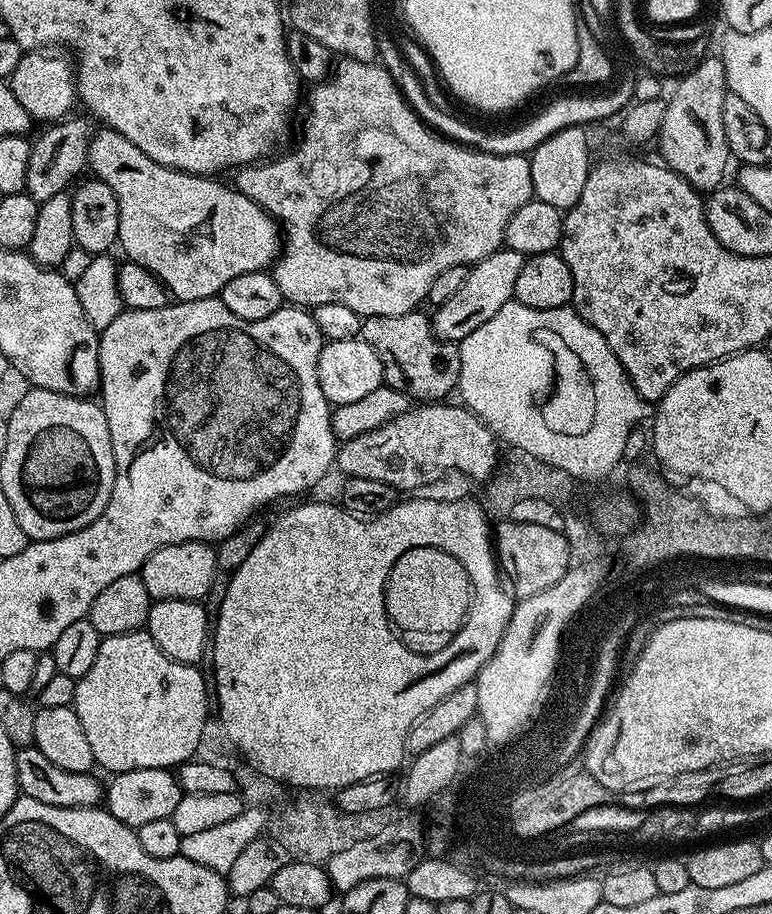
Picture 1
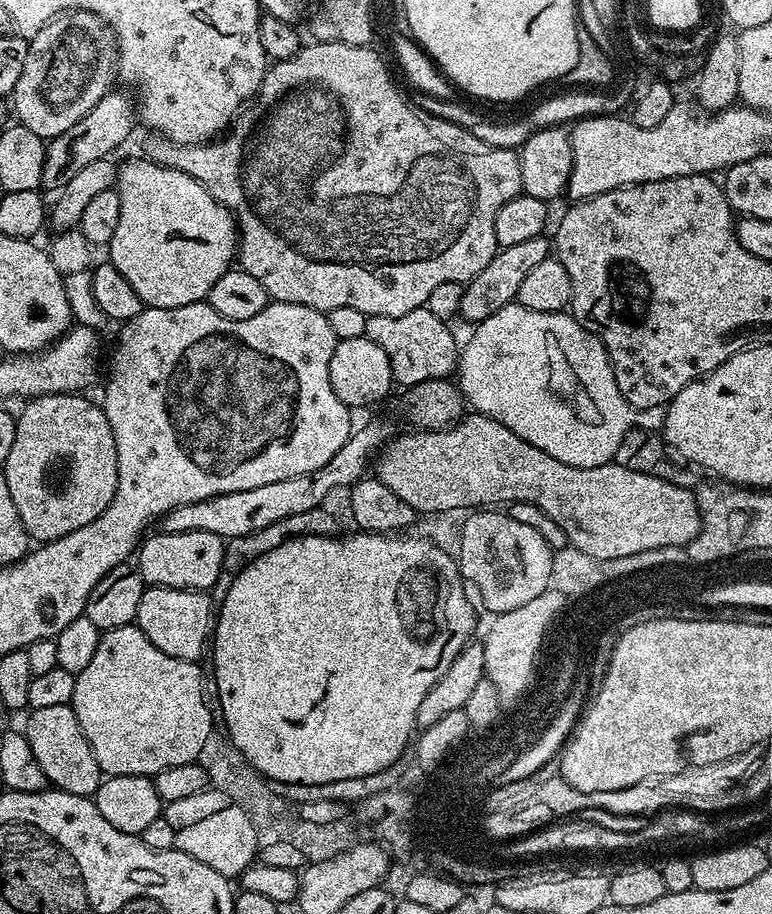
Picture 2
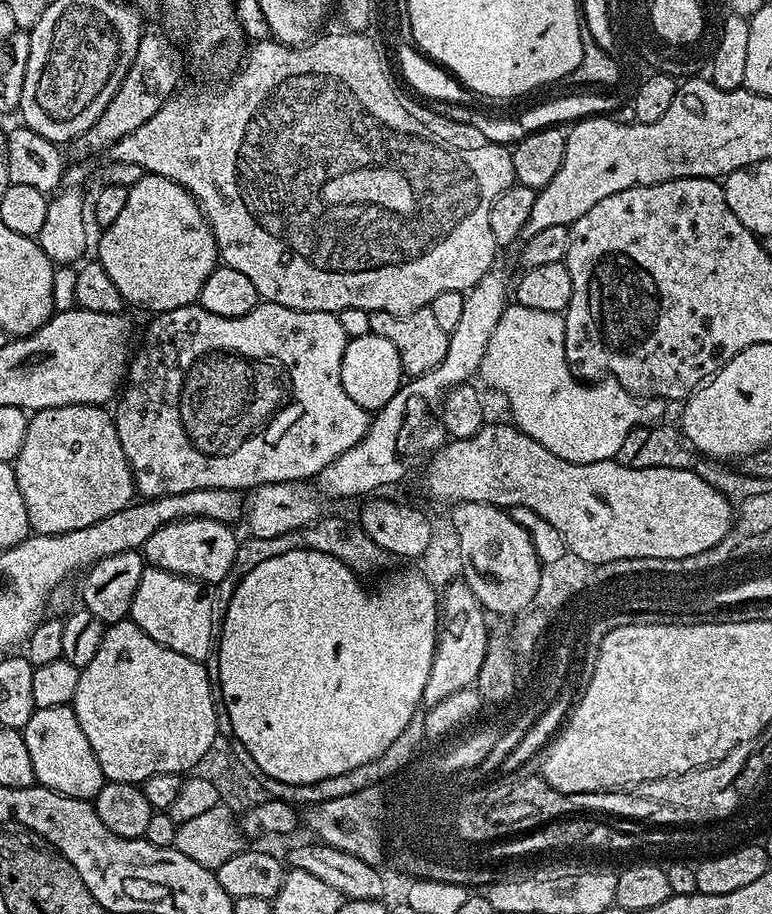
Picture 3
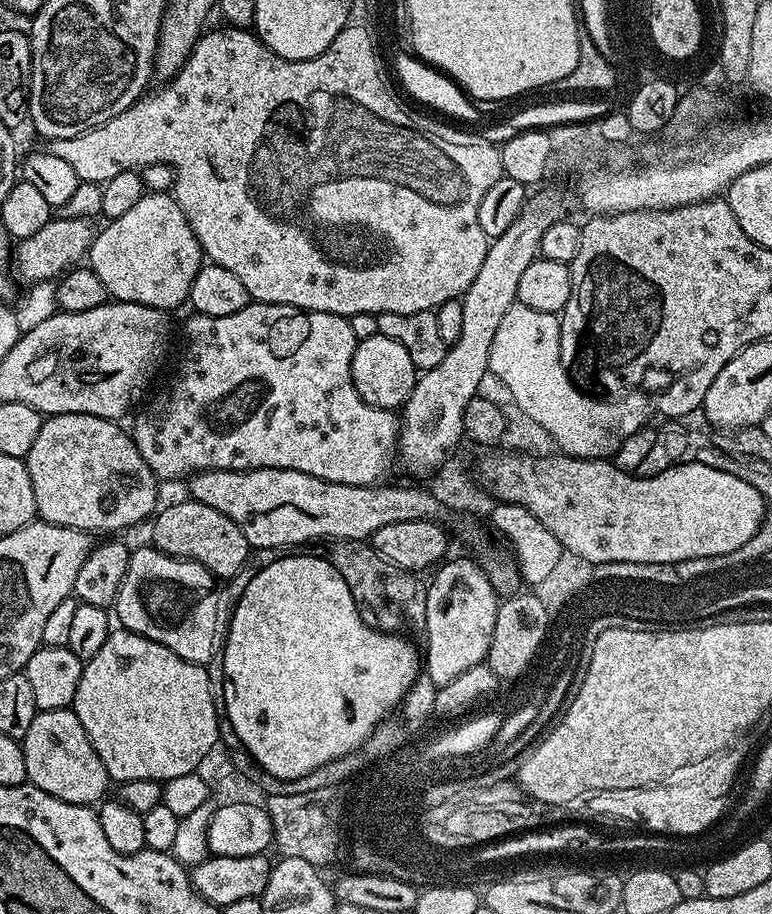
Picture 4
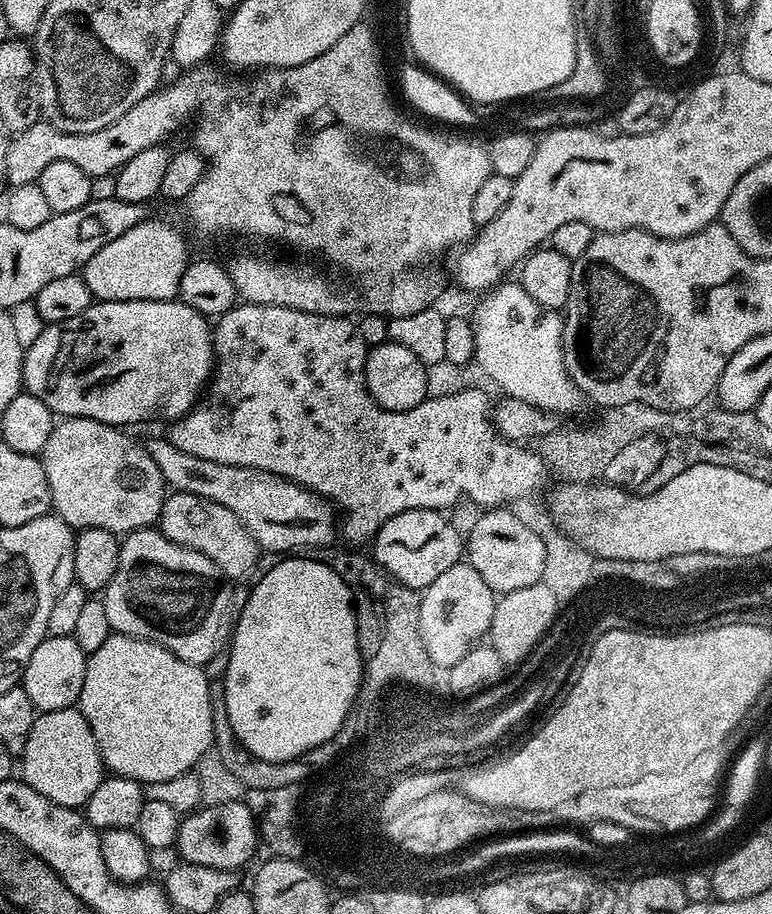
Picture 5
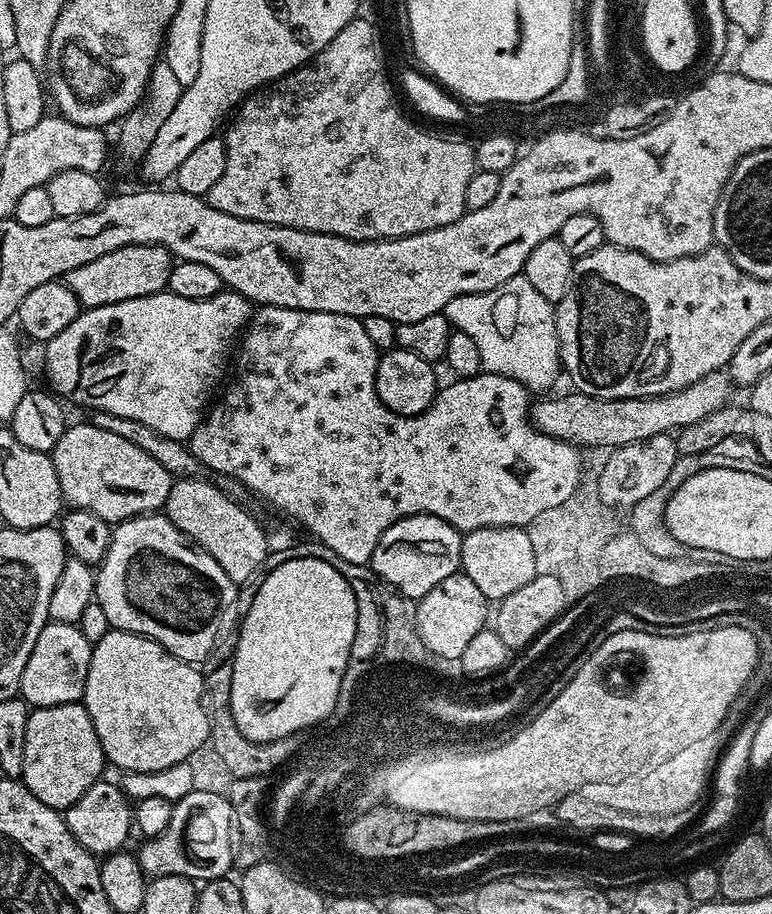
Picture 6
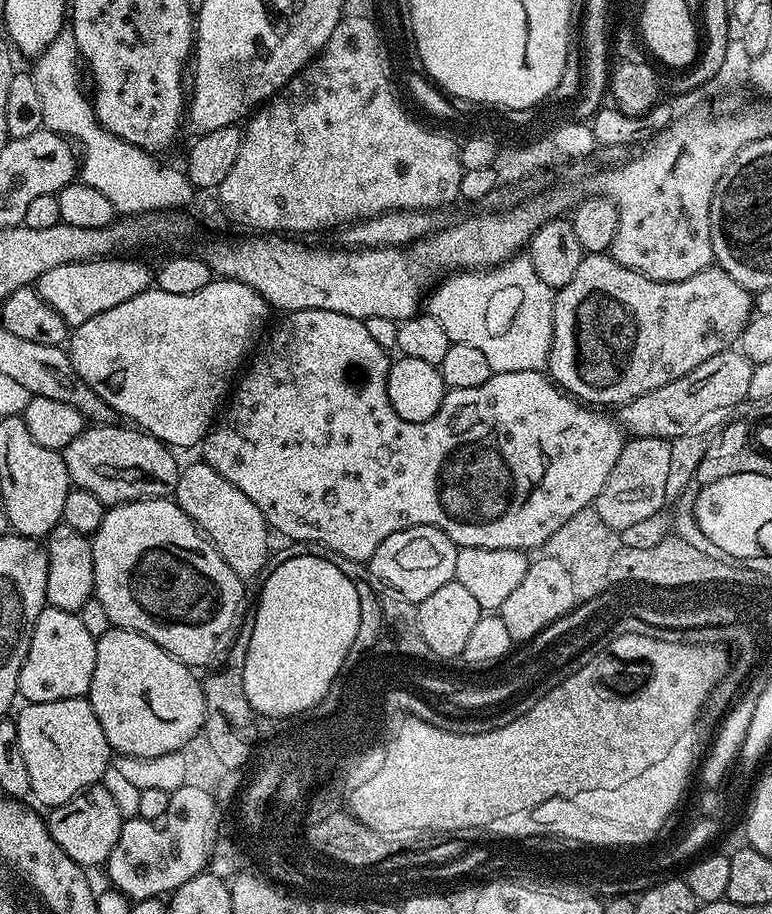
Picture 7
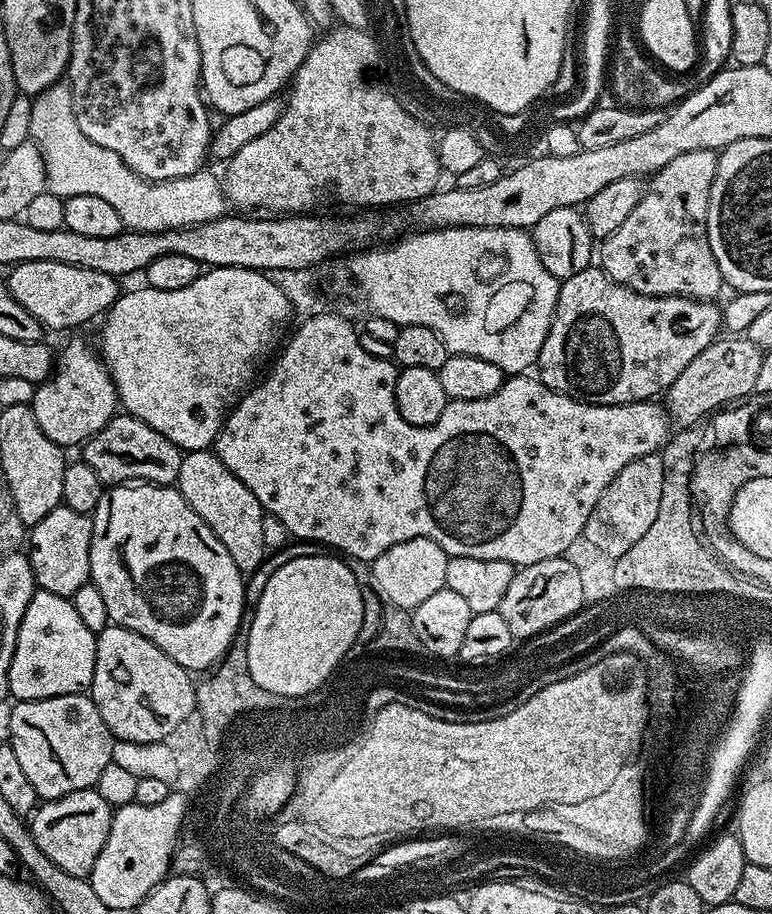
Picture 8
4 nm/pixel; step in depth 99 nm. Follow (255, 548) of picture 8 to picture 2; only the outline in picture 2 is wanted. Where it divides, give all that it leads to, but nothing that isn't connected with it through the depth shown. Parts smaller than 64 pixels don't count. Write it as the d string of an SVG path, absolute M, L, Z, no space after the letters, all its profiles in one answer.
M190 530L178 534L157 531L155 535L149 535L134 556L135 567L139 568L145 585L191 592L210 590L215 586L223 568L223 536L210 534L206 530Z

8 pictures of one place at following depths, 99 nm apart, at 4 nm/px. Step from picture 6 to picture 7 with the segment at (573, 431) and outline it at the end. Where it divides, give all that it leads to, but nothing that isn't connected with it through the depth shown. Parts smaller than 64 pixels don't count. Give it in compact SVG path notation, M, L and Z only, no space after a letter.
M738 350L714 354L714 358L706 358L702 366L694 366L690 374L682 374L682 378L674 378L674 382L650 390L650 394L642 394L619 405L618 423L633 437L657 436L672 441L676 436L690 434L716 410L726 410L748 400L753 367L752 361Z

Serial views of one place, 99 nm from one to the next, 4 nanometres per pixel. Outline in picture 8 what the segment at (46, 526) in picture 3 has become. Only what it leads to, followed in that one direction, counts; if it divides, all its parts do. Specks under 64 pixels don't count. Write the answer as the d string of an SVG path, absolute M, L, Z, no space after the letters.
M117 414L111 423L87 441L82 448L82 458L98 474L106 486L143 482L145 484L175 485L178 470L182 470L184 452L170 438L146 426L137 416Z

